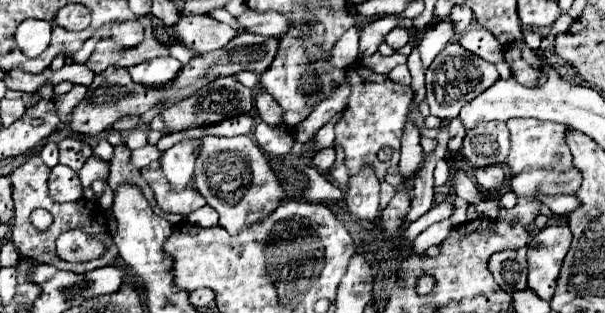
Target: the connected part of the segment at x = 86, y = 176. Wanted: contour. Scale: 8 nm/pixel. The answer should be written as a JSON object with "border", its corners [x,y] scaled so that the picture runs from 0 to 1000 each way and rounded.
{"border":[[[152,492],[152,498],[139,518],[136,543],[129,543],[129,569],[132,569],[132,581],[136,581],[136,607],[145,607],[155,575],[175,569],[179,550],[182,550],[182,518],[165,511],[159,492]]]}

